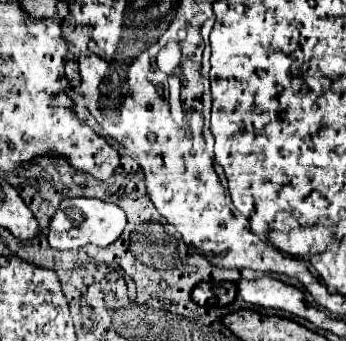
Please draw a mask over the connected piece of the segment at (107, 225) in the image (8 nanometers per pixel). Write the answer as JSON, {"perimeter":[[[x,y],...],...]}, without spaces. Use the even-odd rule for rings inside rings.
{"perimeter":[[[83,196],[65,198],[59,204],[57,212],[53,214],[53,218],[47,226],[47,230],[49,230],[47,242],[55,250],[77,250],[87,244],[95,244],[95,246],[105,248],[121,236],[123,228],[125,228],[125,212],[117,204],[103,202],[97,198],[83,198]]]}

